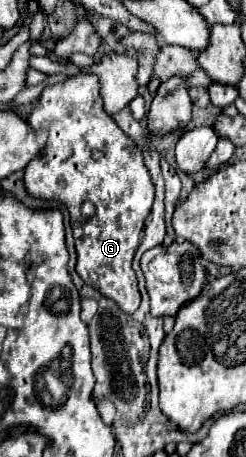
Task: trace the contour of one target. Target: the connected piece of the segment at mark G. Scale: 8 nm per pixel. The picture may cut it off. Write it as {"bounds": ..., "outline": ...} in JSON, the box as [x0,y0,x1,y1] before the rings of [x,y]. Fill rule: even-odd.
{"bounds":[25,74,155,314],"outline":[[[73,74],[63,82],[47,84],[29,112],[27,124],[49,134],[43,150],[25,166],[27,194],[59,200],[69,208],[79,276],[89,286],[93,286],[93,276],[97,276],[95,288],[99,286],[101,294],[115,300],[127,314],[135,312],[141,294],[131,262],[155,192],[139,146],[103,110],[95,74]],[[93,152],[101,152],[101,158],[95,160]],[[85,200],[95,204],[95,214],[81,214]]]}

